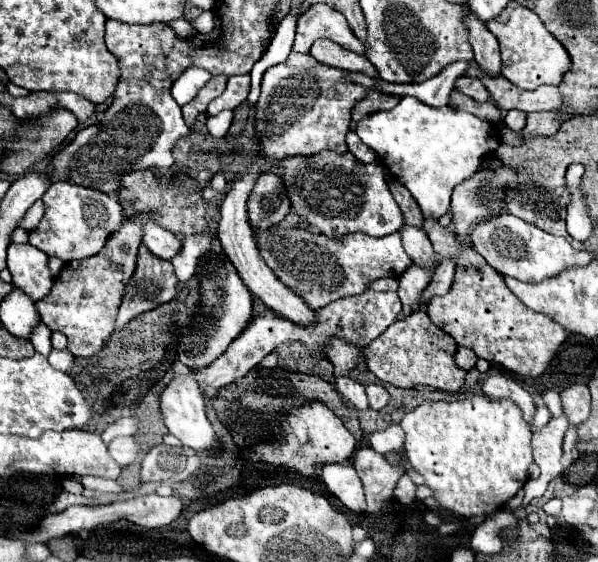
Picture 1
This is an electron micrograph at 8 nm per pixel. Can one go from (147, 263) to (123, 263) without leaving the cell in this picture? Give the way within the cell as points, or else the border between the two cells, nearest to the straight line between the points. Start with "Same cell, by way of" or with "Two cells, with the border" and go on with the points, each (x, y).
Two cells, with the border (116, 331), (115, 325), (119, 307), (121, 306), (127, 283), (130, 283), (131, 277), (135, 274), (138, 250), (142, 244)

